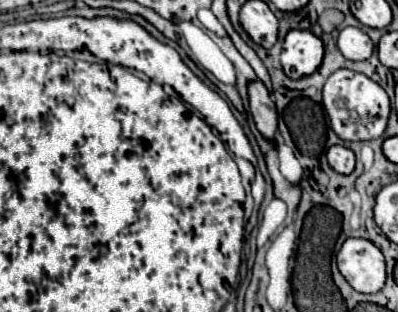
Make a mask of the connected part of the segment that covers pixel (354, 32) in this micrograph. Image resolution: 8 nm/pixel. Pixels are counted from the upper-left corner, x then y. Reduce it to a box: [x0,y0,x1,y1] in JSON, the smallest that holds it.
[337,26,375,60]

